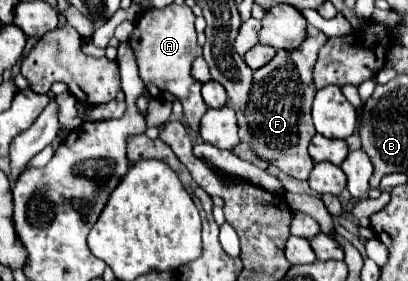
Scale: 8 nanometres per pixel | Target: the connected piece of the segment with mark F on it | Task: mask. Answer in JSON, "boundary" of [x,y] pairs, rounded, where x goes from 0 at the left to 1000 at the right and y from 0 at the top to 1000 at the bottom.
{"boundary":[[[752,96],[752,125],[728,174],[684,174],[679,196],[620,253],[625,310],[615,317],[615,381],[605,381],[605,445],[625,480],[620,530],[650,573],[679,587],[723,637],[752,637],[767,601],[767,566],[752,544],[757,502],[772,480],[762,431],[762,367],[772,345],[767,231],[782,174],[801,153],[801,125],[772,96]]]}

